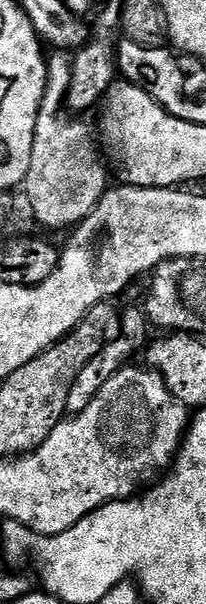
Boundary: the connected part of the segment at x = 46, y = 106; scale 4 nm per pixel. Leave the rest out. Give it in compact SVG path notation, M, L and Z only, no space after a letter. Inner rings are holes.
M63 51L52 52L47 57L47 90L39 106L31 162L25 182L32 215L51 229L70 230L78 225L95 210L109 188L109 169L97 148L97 137L92 126L90 129L83 119L66 121L63 117L55 117L59 112L64 112L70 78L71 57Z

